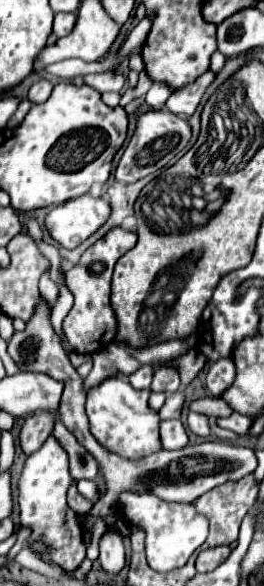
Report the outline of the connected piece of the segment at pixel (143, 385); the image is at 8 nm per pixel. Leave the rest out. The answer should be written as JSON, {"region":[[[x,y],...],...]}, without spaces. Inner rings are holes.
{"region":[[[142,365],[136,373],[130,375],[130,385],[132,385],[134,389],[150,389],[152,373],[154,373],[154,369],[152,369],[150,365]]]}

